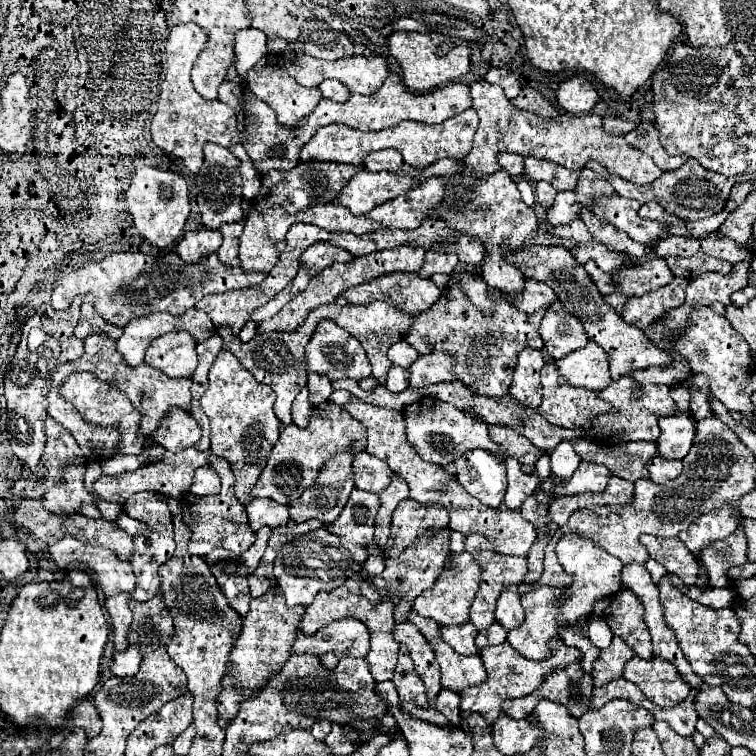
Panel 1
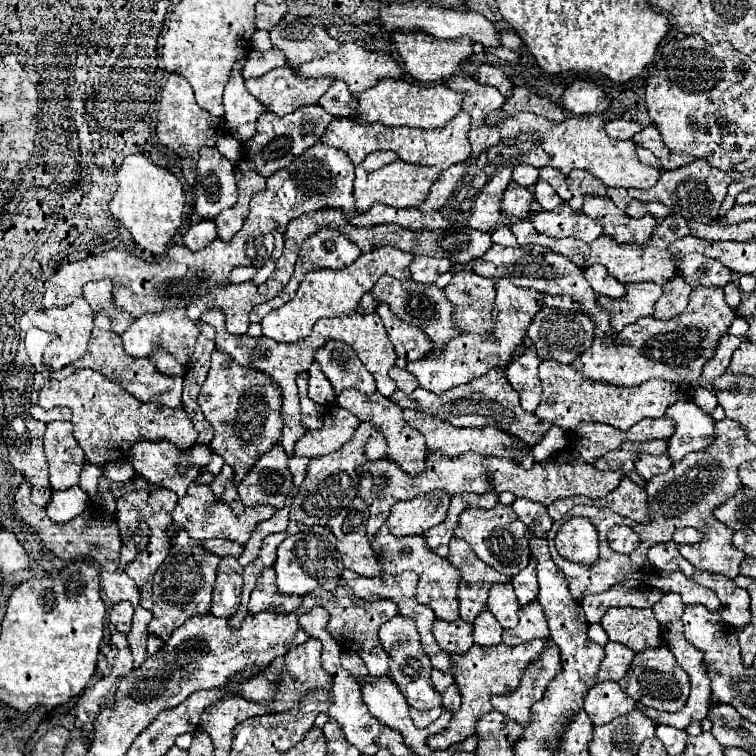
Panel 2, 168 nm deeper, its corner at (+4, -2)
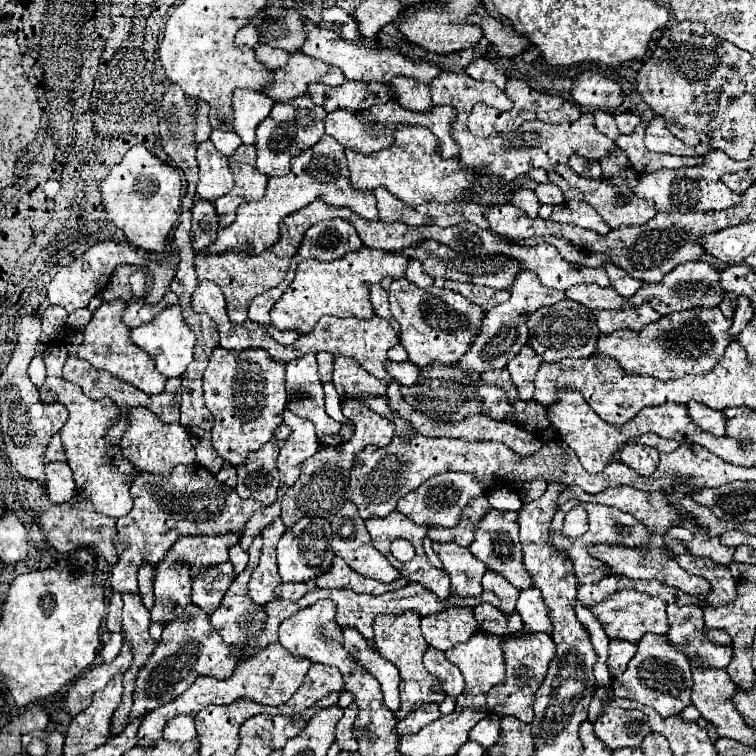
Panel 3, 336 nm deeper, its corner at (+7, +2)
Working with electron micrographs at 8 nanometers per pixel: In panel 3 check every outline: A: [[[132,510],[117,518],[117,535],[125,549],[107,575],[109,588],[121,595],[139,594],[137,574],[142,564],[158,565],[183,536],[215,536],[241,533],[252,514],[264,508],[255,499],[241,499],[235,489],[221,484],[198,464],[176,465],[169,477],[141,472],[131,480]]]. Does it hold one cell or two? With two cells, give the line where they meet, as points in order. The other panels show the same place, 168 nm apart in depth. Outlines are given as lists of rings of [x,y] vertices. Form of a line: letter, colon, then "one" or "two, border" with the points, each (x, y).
A: one

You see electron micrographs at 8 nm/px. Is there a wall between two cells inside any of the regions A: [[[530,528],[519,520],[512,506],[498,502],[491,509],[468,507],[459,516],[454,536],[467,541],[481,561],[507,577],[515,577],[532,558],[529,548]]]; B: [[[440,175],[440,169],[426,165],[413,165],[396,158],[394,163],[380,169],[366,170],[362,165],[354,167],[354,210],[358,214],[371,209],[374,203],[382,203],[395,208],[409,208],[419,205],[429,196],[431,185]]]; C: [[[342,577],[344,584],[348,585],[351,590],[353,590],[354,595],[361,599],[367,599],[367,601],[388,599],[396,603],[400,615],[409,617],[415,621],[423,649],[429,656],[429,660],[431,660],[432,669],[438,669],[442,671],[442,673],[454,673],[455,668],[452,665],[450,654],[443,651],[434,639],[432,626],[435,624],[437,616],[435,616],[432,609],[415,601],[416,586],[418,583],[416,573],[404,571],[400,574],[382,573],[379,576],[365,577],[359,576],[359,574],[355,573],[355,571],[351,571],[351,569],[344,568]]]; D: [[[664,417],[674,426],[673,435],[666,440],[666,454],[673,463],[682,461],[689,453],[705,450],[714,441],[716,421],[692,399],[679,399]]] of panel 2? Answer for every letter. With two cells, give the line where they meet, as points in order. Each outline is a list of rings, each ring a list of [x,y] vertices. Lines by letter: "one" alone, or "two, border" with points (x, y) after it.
A: one
B: one
C: one
D: one

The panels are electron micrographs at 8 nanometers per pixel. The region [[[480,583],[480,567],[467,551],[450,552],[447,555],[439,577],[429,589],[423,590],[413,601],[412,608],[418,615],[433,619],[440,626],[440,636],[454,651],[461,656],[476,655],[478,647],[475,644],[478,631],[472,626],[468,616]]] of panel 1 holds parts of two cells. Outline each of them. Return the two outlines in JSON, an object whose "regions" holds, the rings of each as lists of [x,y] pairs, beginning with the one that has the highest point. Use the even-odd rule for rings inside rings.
{"regions":[[[[464,550],[462,553],[450,552],[435,584],[416,597],[412,608],[418,615],[435,620],[440,627],[463,626],[464,622],[470,621],[469,610],[479,590],[479,583],[480,567],[471,554]]],[[[470,621],[463,623],[463,626],[440,627],[440,636],[445,643],[448,643],[454,651],[461,656],[476,655],[478,647],[475,644],[478,631]]]]}

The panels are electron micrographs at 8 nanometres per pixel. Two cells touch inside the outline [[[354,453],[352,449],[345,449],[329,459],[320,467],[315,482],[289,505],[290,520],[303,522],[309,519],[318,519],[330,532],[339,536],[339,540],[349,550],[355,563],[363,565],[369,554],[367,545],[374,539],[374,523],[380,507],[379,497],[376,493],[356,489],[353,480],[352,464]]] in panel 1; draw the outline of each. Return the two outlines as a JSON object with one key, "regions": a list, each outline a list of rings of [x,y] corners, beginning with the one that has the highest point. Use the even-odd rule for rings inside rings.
{"regions":[[[[345,449],[335,455],[335,458],[329,459],[320,467],[319,474],[315,482],[301,494],[301,497],[295,499],[294,503],[289,505],[290,520],[303,522],[309,519],[318,519],[324,527],[329,527],[336,517],[339,517],[341,510],[345,507],[352,491],[356,488],[353,480],[352,464],[354,453],[352,449]]],[[[355,488],[349,496],[345,507],[341,510],[339,517],[336,517],[329,526],[330,532],[339,536],[343,547],[349,550],[351,557],[358,565],[363,565],[369,557],[367,545],[370,545],[372,539],[374,539],[374,523],[379,507],[378,494]]]]}

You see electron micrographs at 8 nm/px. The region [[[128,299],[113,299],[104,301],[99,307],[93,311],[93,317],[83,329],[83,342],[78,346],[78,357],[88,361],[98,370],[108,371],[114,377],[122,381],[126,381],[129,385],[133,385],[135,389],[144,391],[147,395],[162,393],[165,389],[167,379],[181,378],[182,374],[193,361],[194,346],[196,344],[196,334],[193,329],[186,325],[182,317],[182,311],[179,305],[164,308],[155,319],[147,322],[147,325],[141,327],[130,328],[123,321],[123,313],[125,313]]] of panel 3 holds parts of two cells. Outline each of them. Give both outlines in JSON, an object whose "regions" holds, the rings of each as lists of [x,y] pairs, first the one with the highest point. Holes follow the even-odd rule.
{"regions":[[[[113,299],[104,301],[93,311],[93,317],[83,329],[83,342],[78,346],[78,357],[88,361],[98,370],[108,371],[114,377],[133,385],[135,389],[144,391],[147,395],[162,393],[167,383],[164,377],[155,367],[152,357],[149,357],[143,349],[139,349],[131,338],[131,328],[125,325],[123,313],[125,313],[128,299]]],[[[179,305],[164,308],[155,319],[147,322],[147,325],[131,328],[131,338],[139,349],[143,349],[149,357],[152,357],[156,369],[167,379],[181,378],[193,361],[197,337],[194,330],[186,325]]]]}

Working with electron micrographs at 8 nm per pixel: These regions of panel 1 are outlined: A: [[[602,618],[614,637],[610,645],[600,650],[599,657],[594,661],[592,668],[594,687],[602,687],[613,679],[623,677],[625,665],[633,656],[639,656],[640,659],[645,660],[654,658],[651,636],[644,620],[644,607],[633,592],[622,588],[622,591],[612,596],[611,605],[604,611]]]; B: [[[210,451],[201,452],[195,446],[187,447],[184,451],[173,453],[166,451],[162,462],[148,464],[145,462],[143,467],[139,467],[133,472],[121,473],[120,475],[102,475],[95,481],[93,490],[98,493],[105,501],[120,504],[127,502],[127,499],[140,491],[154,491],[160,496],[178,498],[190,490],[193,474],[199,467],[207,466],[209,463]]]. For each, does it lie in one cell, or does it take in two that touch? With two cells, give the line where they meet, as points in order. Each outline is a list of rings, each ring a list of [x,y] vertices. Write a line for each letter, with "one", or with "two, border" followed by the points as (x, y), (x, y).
A: two, border (614, 636), (622, 638), (636, 655)
B: one

